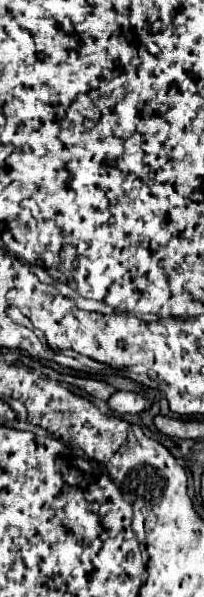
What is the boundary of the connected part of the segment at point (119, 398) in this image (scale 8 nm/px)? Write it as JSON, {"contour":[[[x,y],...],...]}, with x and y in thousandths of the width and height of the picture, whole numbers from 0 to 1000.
{"contour":[[[569,655],[529,668],[529,678],[539,678],[539,685],[559,685],[588,695],[618,695],[618,692],[676,695],[716,685],[716,668],[657,655]]]}

